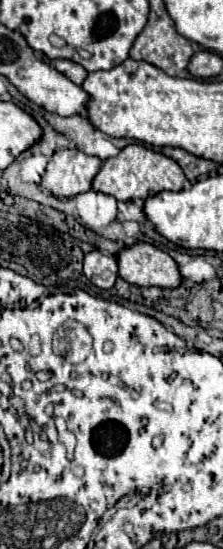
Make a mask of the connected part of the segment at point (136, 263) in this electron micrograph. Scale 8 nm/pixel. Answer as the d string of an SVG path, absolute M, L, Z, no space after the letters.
M136 242L122 248L116 254L118 276L136 286L180 286L180 274L176 262L160 248L148 242Z

